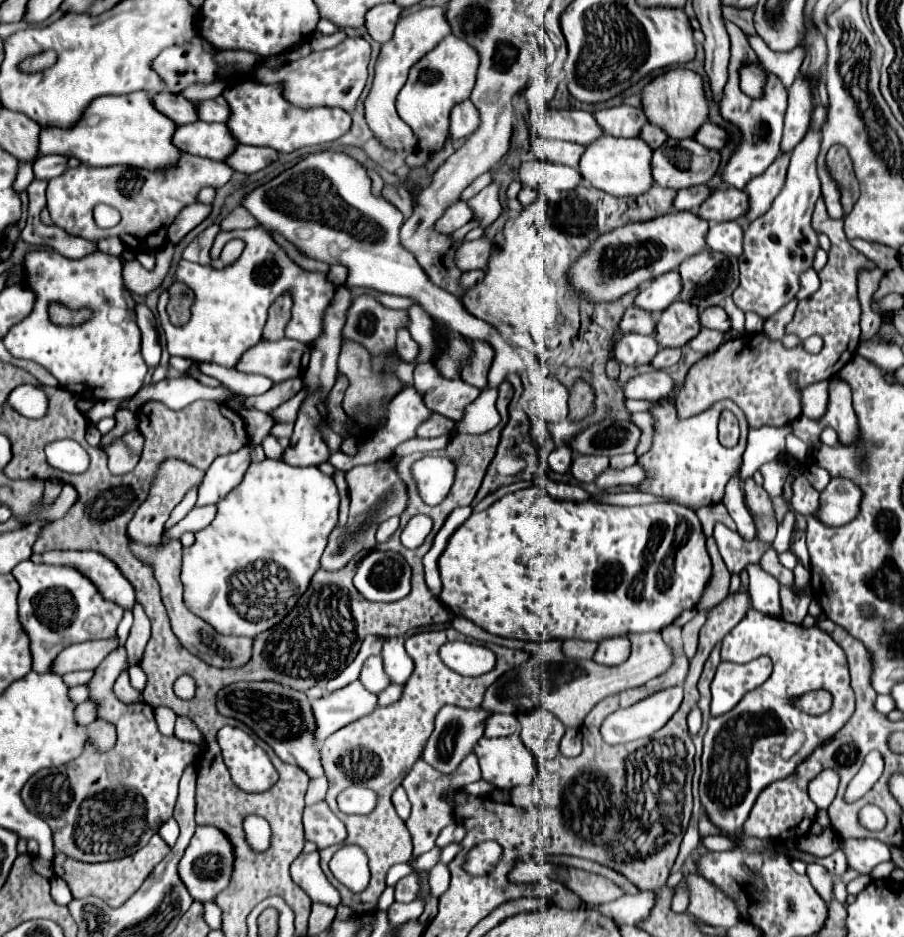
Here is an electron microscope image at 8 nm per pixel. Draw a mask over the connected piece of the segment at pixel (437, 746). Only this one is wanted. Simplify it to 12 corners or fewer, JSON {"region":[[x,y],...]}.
{"region":[[445,705],[423,759],[453,773],[483,737],[487,713]]}

